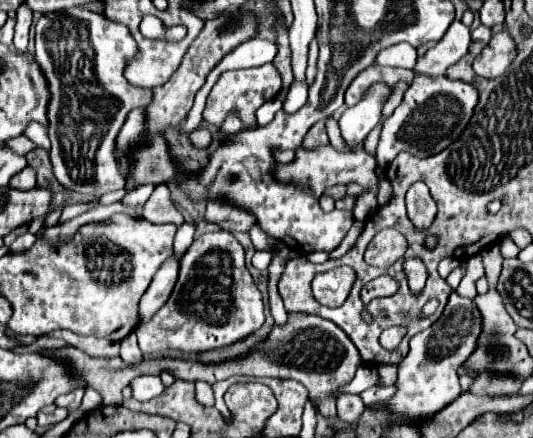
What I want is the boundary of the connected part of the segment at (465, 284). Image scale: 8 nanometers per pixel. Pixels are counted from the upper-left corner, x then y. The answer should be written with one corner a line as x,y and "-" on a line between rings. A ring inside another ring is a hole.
480,254
470,257
467,262
467,271
459,284
459,289
456,292
462,296
470,299
475,298
478,293
476,290
475,283
479,277
485,274
485,270
482,263
482,257
-
475,265
475,267
473,267

